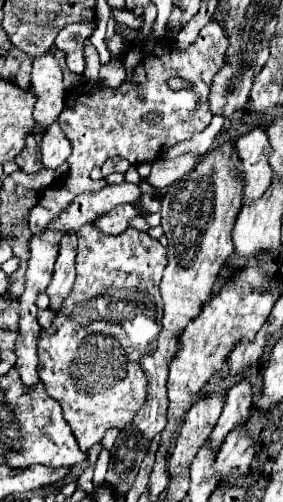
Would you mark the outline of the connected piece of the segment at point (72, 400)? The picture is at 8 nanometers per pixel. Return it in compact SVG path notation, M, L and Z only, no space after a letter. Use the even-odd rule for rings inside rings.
M85 223L77 231L77 279L71 289L71 295L65 299L53 325L41 331L37 353L39 353L39 377L45 383L47 393L59 401L63 415L71 425L77 443L83 451L101 443L107 429L123 429L133 415L145 405L147 379L141 371L141 357L157 347L157 335L161 333L161 311L163 301L159 293L159 283L163 269L167 265L167 249L153 237L143 231L129 227L121 235L101 235L95 223ZM105 299L105 311L87 311L93 309L95 301Z

